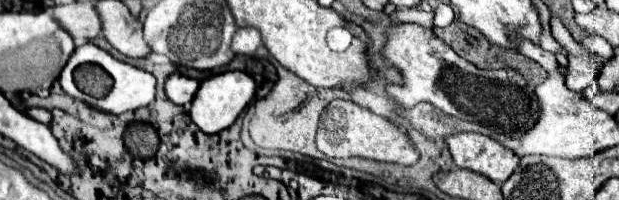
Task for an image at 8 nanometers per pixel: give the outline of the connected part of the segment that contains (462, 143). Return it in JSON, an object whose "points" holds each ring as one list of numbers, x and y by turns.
{"points":[[474,132,452,134,444,138,444,142,448,144,452,160,458,168,478,172,496,184,506,182,520,160,500,142]]}

